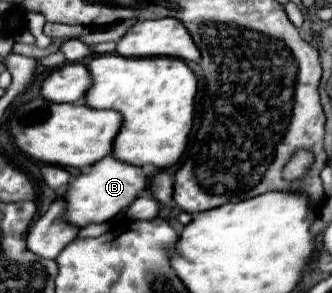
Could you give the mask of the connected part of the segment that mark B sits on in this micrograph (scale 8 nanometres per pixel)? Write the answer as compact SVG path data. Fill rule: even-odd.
M105 156L103 160L79 172L75 180L63 192L59 192L67 204L65 222L71 222L71 226L77 228L85 228L89 224L111 220L119 210L127 208L135 200L137 192L147 186L147 180L149 178L143 172L143 168L119 162L113 156Z

